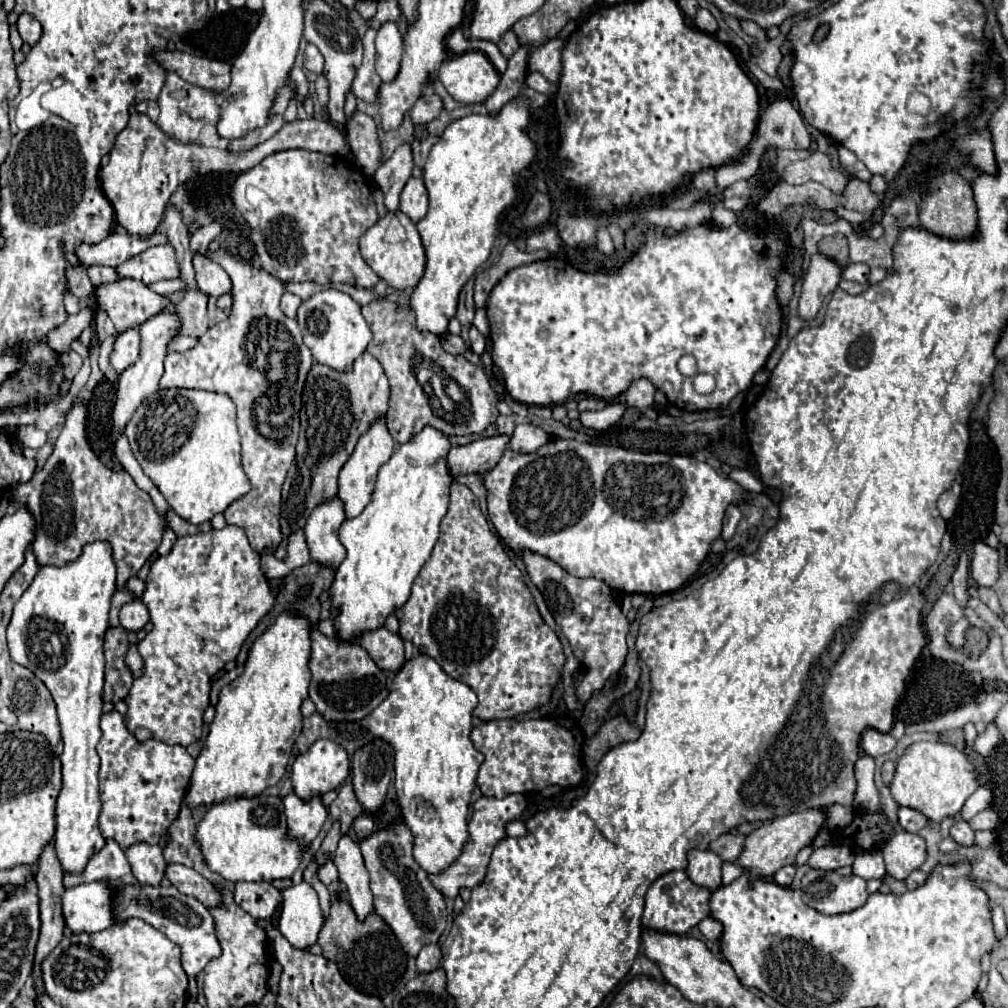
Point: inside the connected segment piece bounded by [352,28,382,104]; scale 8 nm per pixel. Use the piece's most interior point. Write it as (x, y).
(367, 83)

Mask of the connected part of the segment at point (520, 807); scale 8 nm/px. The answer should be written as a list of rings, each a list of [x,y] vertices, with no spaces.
[[[510,794],[502,800],[496,800],[496,798],[478,798],[474,802],[474,812],[472,812],[472,820],[470,820],[470,842],[466,844],[466,848],[462,850],[462,856],[442,874],[442,876],[430,876],[432,884],[444,894],[444,896],[450,896],[450,898],[456,898],[458,896],[458,890],[460,888],[476,888],[478,884],[484,882],[486,878],[486,868],[488,868],[488,862],[490,862],[490,854],[492,850],[496,848],[496,844],[500,840],[506,838],[506,826],[512,822],[512,820],[518,820],[522,816],[526,808],[526,798],[524,794]]]

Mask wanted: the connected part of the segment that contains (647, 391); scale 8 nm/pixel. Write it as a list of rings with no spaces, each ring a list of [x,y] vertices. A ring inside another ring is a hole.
[[[646,378],[636,380],[626,390],[626,404],[628,404],[628,408],[636,408],[636,410],[650,408],[654,404],[654,394],[656,394],[656,390],[650,384],[650,380],[646,380]]]

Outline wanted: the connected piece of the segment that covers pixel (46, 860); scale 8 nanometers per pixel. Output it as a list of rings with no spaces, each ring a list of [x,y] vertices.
[[[50,842],[42,858],[38,862],[38,906],[40,906],[40,940],[36,946],[36,992],[44,992],[42,980],[40,980],[40,962],[56,948],[58,940],[62,940],[64,930],[62,928],[62,910],[60,910],[60,896],[64,892],[62,884],[62,866],[58,858],[54,856],[54,844]]]

